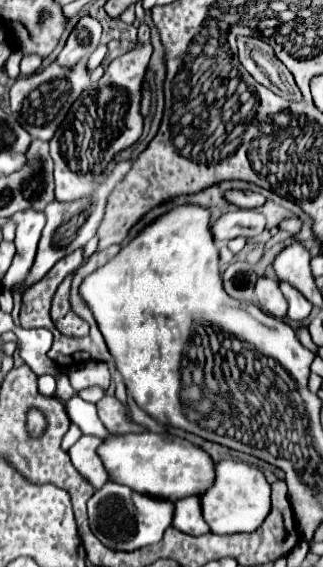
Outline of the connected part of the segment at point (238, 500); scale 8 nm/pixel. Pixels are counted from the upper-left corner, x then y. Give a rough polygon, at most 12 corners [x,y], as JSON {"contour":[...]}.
{"contour":[[244,461],[214,463],[200,495],[210,533],[252,533],[270,483]]}

